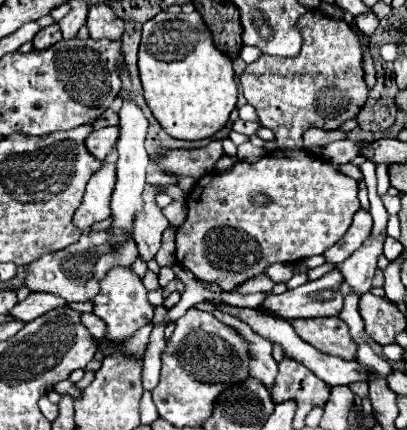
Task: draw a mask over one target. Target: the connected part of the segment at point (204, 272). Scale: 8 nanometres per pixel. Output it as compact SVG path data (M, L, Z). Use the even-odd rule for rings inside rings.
M274 150L258 162L236 162L224 172L206 174L186 196L188 218L176 230L176 260L196 278L216 282L224 290L262 274L270 264L294 264L304 258L324 254L348 230L354 212L360 208L358 184L340 174L330 162L320 160L306 150Z

